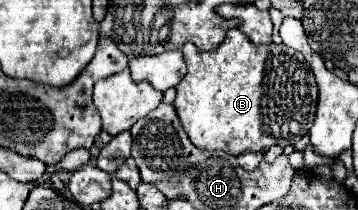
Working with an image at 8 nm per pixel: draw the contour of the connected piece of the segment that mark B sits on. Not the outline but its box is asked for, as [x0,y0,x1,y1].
[175,30,317,156]

